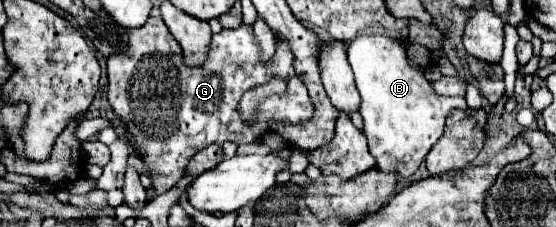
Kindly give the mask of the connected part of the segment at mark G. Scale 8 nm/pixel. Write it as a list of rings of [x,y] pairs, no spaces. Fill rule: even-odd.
[[[151,16],[141,28],[127,30],[127,46],[119,54],[107,58],[109,102],[123,124],[133,132],[157,194],[167,192],[183,178],[185,164],[197,150],[227,140],[235,144],[251,144],[270,131],[271,120],[295,125],[303,124],[313,116],[313,102],[305,84],[295,74],[289,42],[285,38],[275,40],[277,50],[273,58],[263,62],[261,48],[253,36],[253,26],[241,24],[239,28],[223,28],[219,34],[211,36],[207,60],[201,66],[187,66],[179,42],[171,36],[159,16]],[[271,78],[287,80],[285,94],[277,99],[267,98],[260,104],[253,126],[241,124],[235,110],[237,96],[241,96],[245,88],[263,84]],[[151,102],[155,102],[153,116],[145,110]]]

